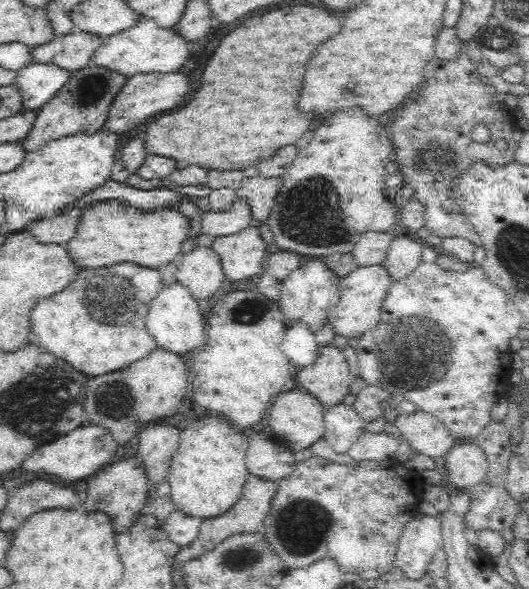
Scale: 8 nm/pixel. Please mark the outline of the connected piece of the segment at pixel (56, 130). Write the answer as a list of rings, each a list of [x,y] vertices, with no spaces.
[[[89,64],[73,72],[71,79],[63,89],[60,89],[58,95],[39,109],[33,129],[23,139],[25,150],[35,151],[38,147],[56,139],[103,126],[109,117],[113,101],[118,97],[127,80],[128,77],[123,73],[117,73],[97,64]]]

